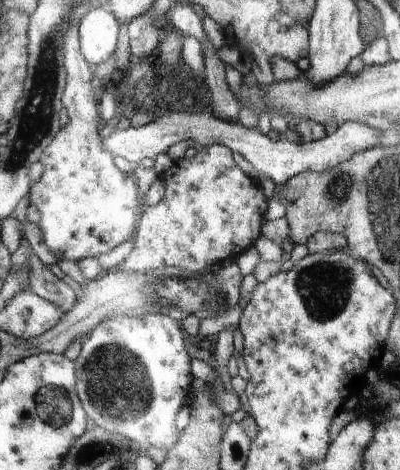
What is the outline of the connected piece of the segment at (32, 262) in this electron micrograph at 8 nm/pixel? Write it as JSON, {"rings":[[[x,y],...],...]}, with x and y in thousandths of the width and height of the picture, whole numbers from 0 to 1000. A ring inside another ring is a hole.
{"rings":[[[83,540],[73,553],[73,564],[78,568],[75,594],[83,621],[135,643],[143,651],[153,651],[165,666],[195,645],[188,617],[158,594],[133,583],[128,566],[108,562],[98,545]]]}

